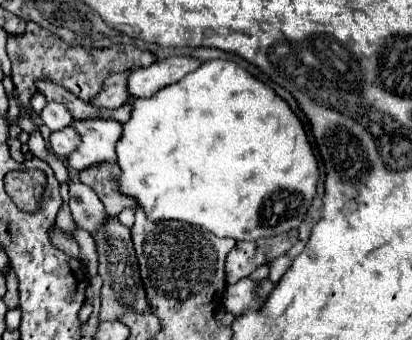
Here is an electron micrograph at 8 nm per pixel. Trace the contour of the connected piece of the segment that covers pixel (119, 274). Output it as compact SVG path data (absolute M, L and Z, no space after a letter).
M106 217L104 225L98 227L98 231L92 233L96 241L98 251L98 275L102 277L102 307L100 307L100 321L114 321L120 317L120 313L132 309L132 311L148 311L148 301L140 283L136 255L130 239L130 229L124 227L118 217Z

